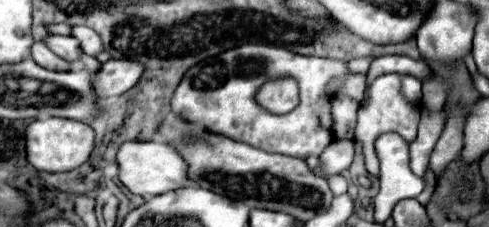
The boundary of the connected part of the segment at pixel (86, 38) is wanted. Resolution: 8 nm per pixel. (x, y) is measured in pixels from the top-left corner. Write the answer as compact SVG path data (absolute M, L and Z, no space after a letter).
M76 25L76 27L72 27L72 35L80 41L82 51L84 51L86 55L96 57L98 53L104 51L104 49L102 49L102 37L100 37L94 29L90 29L90 27L86 27L86 25Z

